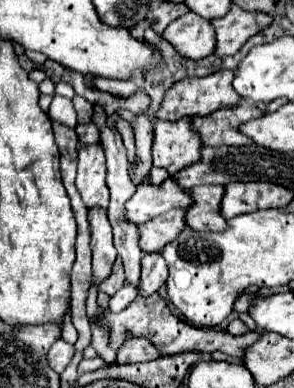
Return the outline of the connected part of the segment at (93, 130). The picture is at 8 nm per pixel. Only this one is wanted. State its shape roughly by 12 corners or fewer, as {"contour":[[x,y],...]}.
{"contour":[[93,122],[78,124],[75,131],[81,143],[100,144],[99,129]]}

